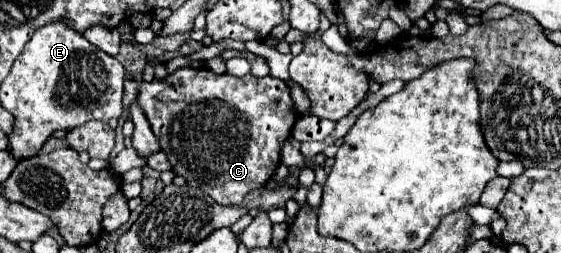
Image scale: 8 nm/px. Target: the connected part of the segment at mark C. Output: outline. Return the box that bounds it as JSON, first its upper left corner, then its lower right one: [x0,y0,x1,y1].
[136,68,296,206]

